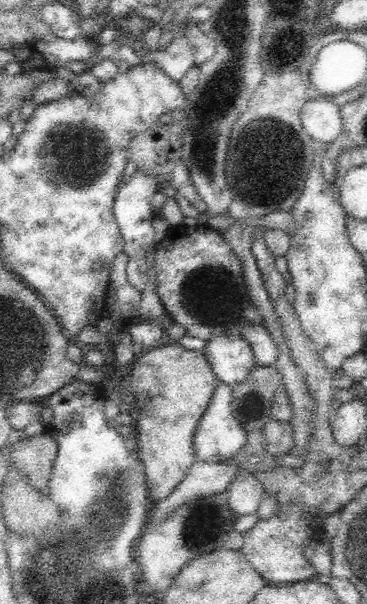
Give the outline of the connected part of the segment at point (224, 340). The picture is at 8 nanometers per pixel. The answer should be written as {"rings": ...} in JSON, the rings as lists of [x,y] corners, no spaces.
{"rings":[[[240,334],[211,337],[204,350],[219,382],[230,388],[246,380],[256,366],[253,349]]]}

